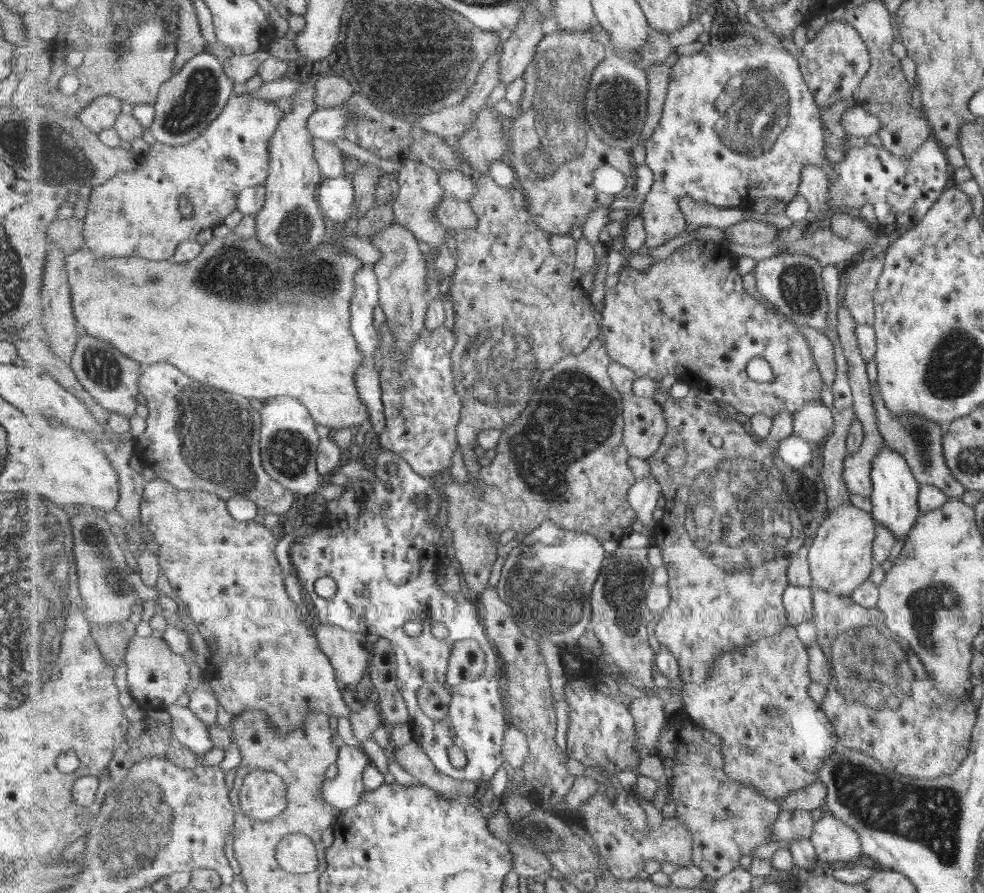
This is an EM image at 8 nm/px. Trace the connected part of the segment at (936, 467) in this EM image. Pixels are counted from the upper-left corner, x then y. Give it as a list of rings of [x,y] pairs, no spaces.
[[[875,383],[872,394],[875,397],[873,404],[876,408],[876,420],[881,436],[885,439],[885,445],[895,449],[908,463],[912,475],[919,482],[919,485],[930,484],[943,492],[946,498],[961,498],[965,490],[964,486],[952,476],[951,470],[946,465],[943,455],[943,431],[939,423],[934,423],[929,419],[919,417],[913,413],[903,413],[903,415],[893,415],[884,400],[881,399]]]

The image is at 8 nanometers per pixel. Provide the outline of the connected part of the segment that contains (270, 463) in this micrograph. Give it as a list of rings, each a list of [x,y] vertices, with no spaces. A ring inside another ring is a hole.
[[[277,396],[261,408],[263,416],[261,430],[261,452],[264,469],[279,484],[288,488],[299,499],[308,494],[316,494],[320,489],[321,474],[318,470],[318,448],[320,438],[317,434],[316,420],[312,413],[295,398]]]

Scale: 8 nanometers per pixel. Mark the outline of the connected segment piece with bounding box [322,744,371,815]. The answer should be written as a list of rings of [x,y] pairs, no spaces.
[[[344,744],[340,748],[339,771],[335,777],[325,779],[325,787],[322,790],[322,798],[329,800],[329,804],[333,804],[334,808],[338,809],[338,815],[348,812],[361,802],[361,794],[366,790],[365,783],[363,783],[364,771],[370,763],[368,756],[362,751],[361,746]]]

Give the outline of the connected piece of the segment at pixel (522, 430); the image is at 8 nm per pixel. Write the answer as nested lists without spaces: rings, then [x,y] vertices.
[[[602,336],[595,339],[582,354],[570,355],[565,359],[561,359],[553,368],[544,372],[541,377],[541,384],[537,387],[537,392],[534,393],[534,400],[531,402],[529,408],[526,408],[525,412],[521,413],[521,420],[516,420],[511,427],[507,427],[503,430],[501,440],[496,447],[496,455],[492,459],[492,462],[488,466],[483,467],[482,470],[482,480],[487,484],[484,494],[478,494],[476,488],[474,488],[472,479],[475,478],[475,475],[471,475],[471,472],[468,472],[468,480],[465,485],[459,484],[459,482],[453,480],[451,477],[451,483],[445,484],[445,487],[443,487],[441,494],[443,500],[445,500],[444,526],[447,538],[454,548],[454,557],[460,564],[465,589],[472,594],[478,593],[480,595],[487,589],[487,583],[489,583],[489,576],[491,576],[493,564],[497,562],[497,556],[499,556],[499,554],[497,554],[497,549],[499,547],[495,538],[499,538],[504,530],[513,530],[516,533],[521,532],[526,535],[533,532],[533,530],[537,530],[537,526],[541,526],[541,522],[551,520],[560,528],[587,532],[595,535],[601,541],[613,539],[615,542],[619,543],[624,532],[630,530],[635,520],[639,520],[637,512],[633,510],[633,506],[631,502],[629,502],[629,494],[637,478],[635,478],[635,474],[633,474],[633,470],[631,470],[629,466],[631,453],[624,445],[624,399],[626,396],[616,387],[612,381],[612,377],[609,376],[609,365],[612,361]]]

